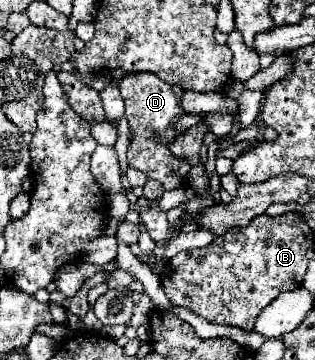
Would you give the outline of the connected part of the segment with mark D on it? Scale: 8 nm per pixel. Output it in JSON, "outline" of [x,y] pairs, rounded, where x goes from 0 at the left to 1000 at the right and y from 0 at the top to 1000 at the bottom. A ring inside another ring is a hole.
{"outline":[[[457,197],[457,203],[394,203],[394,214],[381,219],[381,258],[400,286],[400,331],[425,364],[425,386],[406,408],[413,464],[457,475],[476,497],[508,503],[527,531],[578,519],[590,503],[571,503],[571,497],[597,492],[603,458],[590,458],[590,447],[565,447],[565,436],[552,436],[533,419],[533,403],[508,397],[489,375],[521,369],[546,347],[552,325],[584,319],[571,297],[571,269],[584,247],[565,236],[533,236],[489,203]],[[546,475],[559,475],[559,486],[546,486]]]}

